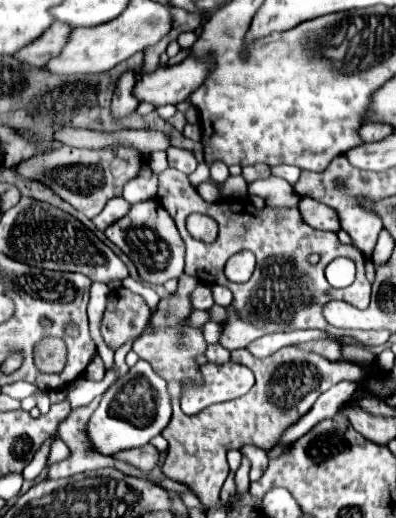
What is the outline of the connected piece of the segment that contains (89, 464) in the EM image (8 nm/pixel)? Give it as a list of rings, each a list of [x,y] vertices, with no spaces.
[[[95,398],[91,404],[87,404],[87,406],[83,406],[83,408],[71,410],[71,414],[59,424],[57,436],[69,446],[71,456],[65,458],[65,460],[61,460],[61,462],[57,462],[57,464],[53,464],[53,468],[49,468],[49,478],[67,478],[67,476],[73,476],[73,474],[79,474],[79,472],[97,470],[97,468],[117,468],[119,472],[123,472],[123,474],[127,474],[127,476],[147,478],[147,476],[149,476],[147,472],[143,472],[143,470],[139,470],[139,468],[133,468],[131,464],[121,462],[121,460],[117,460],[115,456],[107,456],[107,454],[101,454],[101,452],[97,452],[97,450],[91,448],[91,440],[89,440],[89,434],[87,434],[87,422],[89,422],[93,410],[97,408],[97,404],[99,404],[99,398]]]

